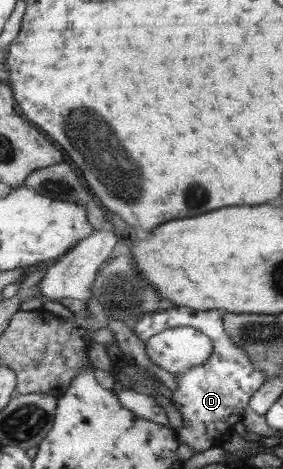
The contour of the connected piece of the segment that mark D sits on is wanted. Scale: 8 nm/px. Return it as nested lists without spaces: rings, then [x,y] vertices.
[[[173,307],[143,314],[131,325],[134,334],[144,345],[150,337],[165,331],[168,327],[194,327],[212,341],[213,349],[206,363],[194,365],[187,371],[173,373],[177,390],[173,392],[171,403],[182,413],[183,417],[182,427],[174,430],[175,439],[179,443],[189,445],[195,453],[219,445],[225,433],[230,431],[236,423],[243,421],[251,396],[266,381],[265,374],[253,365],[244,349],[235,345],[225,333],[222,313],[214,309],[196,310],[190,307]]]

